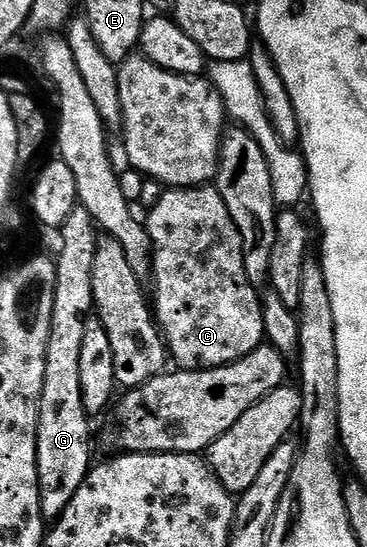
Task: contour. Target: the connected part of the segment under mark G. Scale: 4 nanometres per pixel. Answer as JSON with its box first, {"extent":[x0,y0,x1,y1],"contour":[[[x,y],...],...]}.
{"extent":[37,205,99,523],"contour":[[[78,205],[73,209],[71,215],[68,216],[67,222],[62,225],[59,236],[63,241],[61,250],[55,253],[57,266],[55,267],[55,307],[51,311],[51,335],[47,335],[47,363],[43,367],[43,391],[41,392],[41,406],[39,407],[39,423],[37,424],[37,466],[39,467],[39,507],[41,513],[46,519],[46,522],[53,523],[56,517],[61,517],[70,512],[73,500],[77,497],[77,492],[81,489],[81,484],[85,481],[85,476],[90,476],[91,465],[89,469],[89,424],[91,418],[89,412],[83,407],[82,388],[79,387],[79,354],[83,348],[83,327],[89,322],[93,308],[93,292],[91,291],[91,263],[93,262],[93,252],[97,249],[99,233],[96,225],[93,222],[93,217],[85,208]]]}

